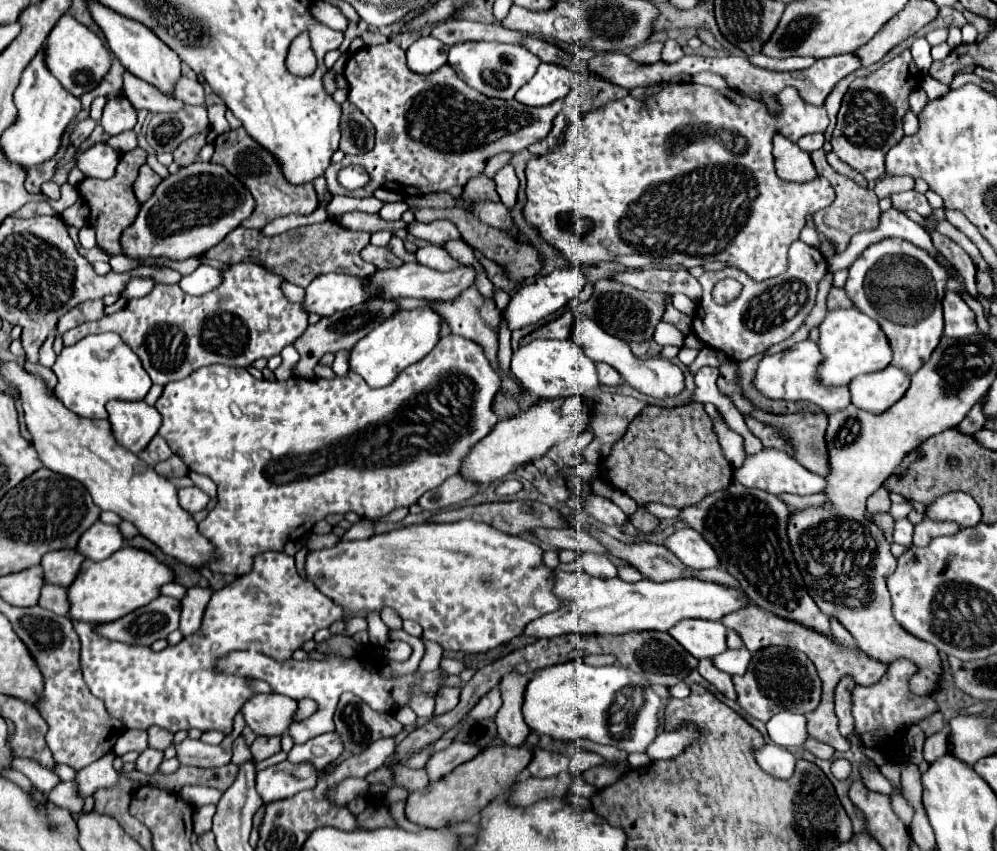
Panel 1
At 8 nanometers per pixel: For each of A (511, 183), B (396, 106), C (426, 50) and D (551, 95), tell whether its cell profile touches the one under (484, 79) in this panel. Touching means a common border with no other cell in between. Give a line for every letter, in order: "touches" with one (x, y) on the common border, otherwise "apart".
A: apart
B: touches (473, 87)
C: touches (447, 54)
D: touches (526, 81)

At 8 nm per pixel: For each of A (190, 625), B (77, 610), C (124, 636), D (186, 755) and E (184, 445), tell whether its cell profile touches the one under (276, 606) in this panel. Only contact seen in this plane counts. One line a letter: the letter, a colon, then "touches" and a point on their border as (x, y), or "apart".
A: touches (203, 615)
B: touches (82, 621)
C: touches (117, 641)
D: touches (232, 724)
E: touches (255, 556)

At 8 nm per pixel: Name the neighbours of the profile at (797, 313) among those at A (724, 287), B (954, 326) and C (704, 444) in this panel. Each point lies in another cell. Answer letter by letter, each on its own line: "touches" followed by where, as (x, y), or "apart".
A: touches (733, 279)
B: apart
C: apart

